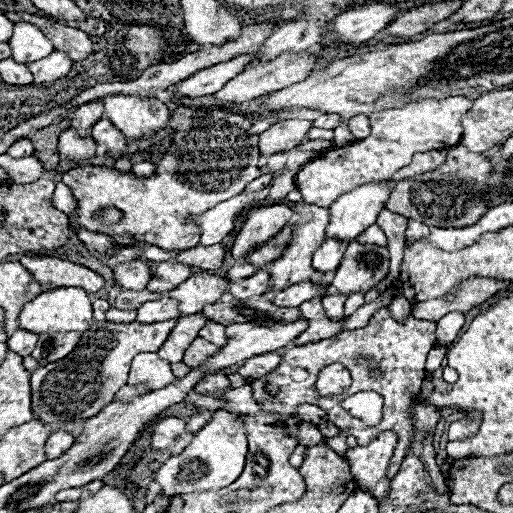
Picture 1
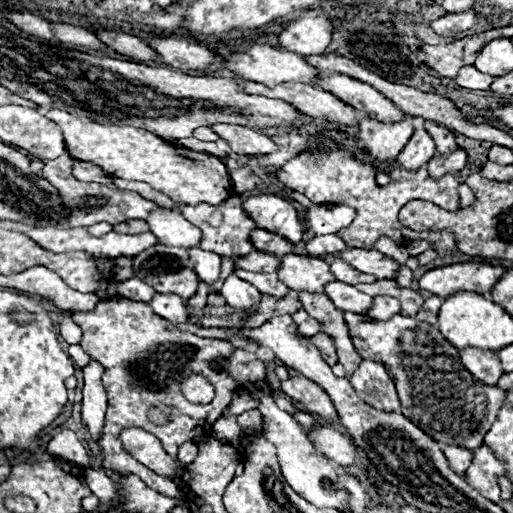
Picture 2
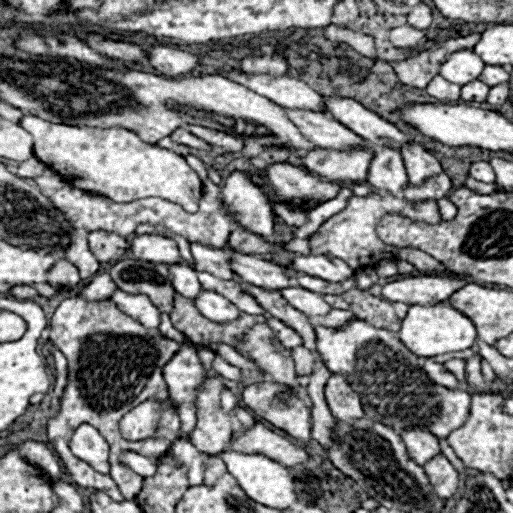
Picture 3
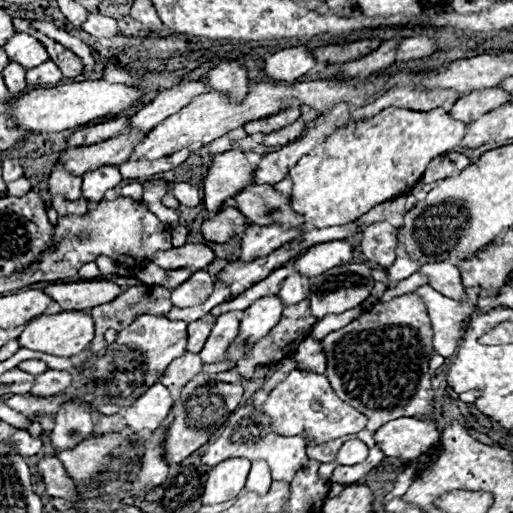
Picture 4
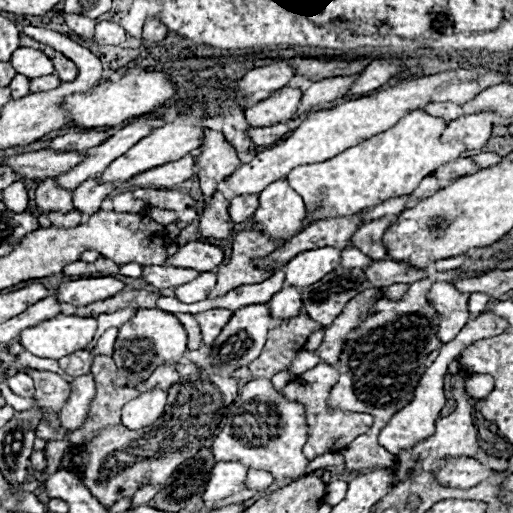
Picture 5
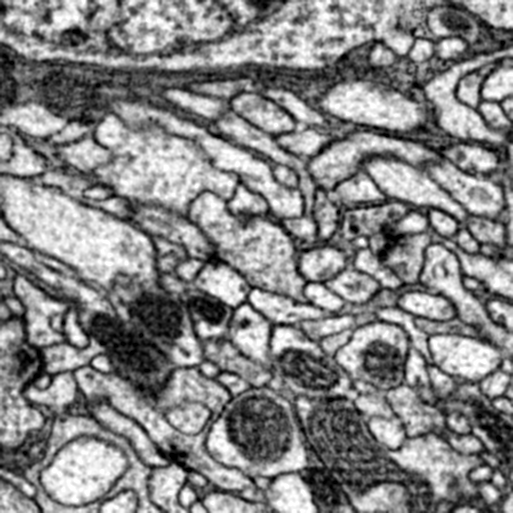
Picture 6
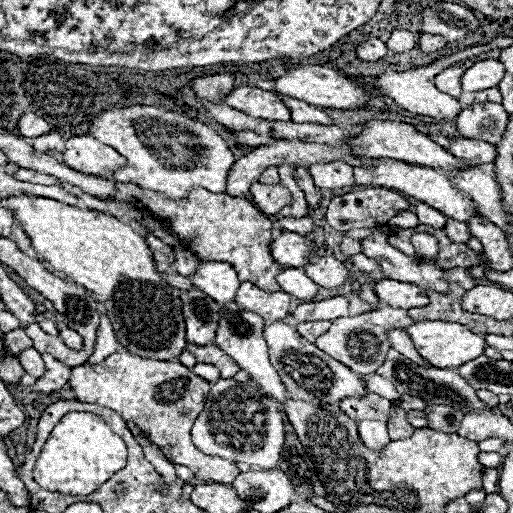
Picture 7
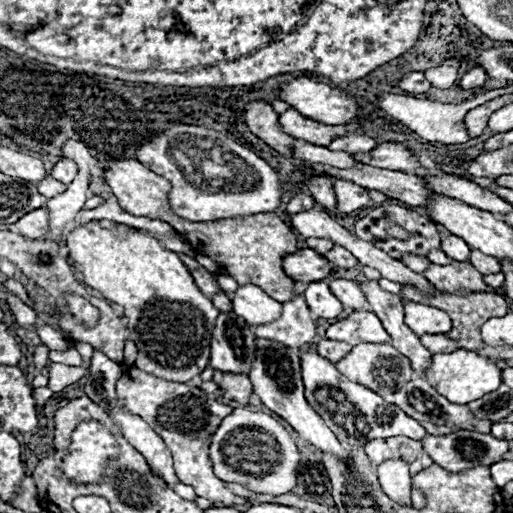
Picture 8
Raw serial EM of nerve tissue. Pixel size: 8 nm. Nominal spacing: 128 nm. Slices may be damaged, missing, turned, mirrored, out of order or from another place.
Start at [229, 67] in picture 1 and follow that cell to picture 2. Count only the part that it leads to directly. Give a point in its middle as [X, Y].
[357, 94]

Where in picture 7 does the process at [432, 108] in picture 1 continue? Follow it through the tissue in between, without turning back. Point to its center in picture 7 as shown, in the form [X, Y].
[164, 152]

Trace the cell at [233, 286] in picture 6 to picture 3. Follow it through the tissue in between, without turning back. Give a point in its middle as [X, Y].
[154, 247]

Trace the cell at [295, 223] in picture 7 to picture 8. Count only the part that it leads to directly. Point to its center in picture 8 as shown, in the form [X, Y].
[340, 256]

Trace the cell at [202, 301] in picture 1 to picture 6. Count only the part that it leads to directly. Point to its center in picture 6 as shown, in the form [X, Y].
[246, 204]

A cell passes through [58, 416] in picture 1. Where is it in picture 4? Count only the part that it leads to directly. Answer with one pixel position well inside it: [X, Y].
[137, 358]

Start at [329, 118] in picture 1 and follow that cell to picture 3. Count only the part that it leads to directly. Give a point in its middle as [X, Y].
[183, 136]

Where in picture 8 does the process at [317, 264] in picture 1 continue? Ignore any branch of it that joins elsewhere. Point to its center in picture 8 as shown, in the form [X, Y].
[276, 371]

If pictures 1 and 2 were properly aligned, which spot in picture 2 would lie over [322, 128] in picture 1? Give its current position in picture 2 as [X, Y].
[198, 136]

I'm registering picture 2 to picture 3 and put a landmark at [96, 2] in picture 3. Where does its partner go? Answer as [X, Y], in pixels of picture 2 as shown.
[128, 10]

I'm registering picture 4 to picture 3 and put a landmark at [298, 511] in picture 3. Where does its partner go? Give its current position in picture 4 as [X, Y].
[193, 511]

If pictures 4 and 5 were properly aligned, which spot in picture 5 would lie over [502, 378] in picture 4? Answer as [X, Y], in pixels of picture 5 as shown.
[499, 373]

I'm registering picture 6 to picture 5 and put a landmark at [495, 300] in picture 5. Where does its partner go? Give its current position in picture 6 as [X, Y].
[33, 307]

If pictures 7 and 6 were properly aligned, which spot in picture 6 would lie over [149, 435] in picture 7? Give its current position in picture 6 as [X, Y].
[163, 444]

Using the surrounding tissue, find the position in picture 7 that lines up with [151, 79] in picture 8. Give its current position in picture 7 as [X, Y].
[114, 65]

